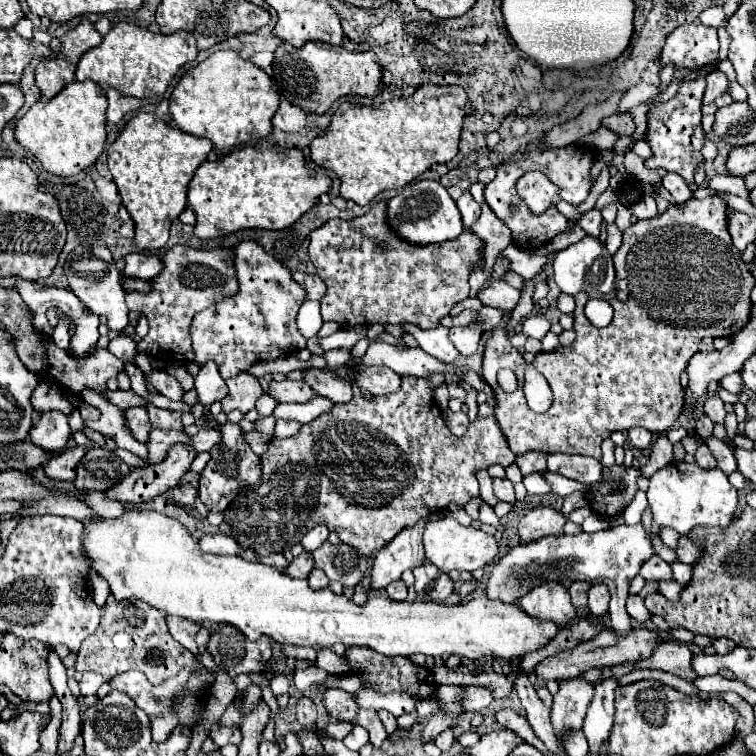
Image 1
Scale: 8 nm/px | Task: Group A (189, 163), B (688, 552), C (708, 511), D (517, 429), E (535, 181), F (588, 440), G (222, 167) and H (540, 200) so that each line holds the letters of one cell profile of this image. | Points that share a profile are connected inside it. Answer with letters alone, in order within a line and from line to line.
A
B
C
D F
E H
G

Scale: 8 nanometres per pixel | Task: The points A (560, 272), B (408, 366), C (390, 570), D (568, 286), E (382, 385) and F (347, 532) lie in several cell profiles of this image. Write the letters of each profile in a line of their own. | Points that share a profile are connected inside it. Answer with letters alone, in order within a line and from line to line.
A D
B
C
E
F

